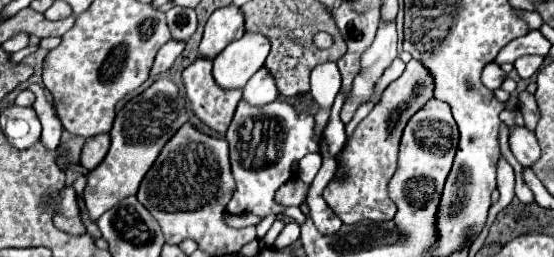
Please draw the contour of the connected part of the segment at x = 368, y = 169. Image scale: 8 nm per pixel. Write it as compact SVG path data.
M411 59L403 71L403 75L393 81L385 91L381 101L373 107L373 111L357 125L353 137L347 143L343 153L343 161L347 167L349 177L345 181L331 181L325 191L323 199L333 209L333 213L343 223L359 223L363 219L369 221L391 221L395 217L395 203L387 195L387 183L397 169L397 153L399 153L399 139L403 127L417 113L423 103L433 97L433 79L427 69Z

